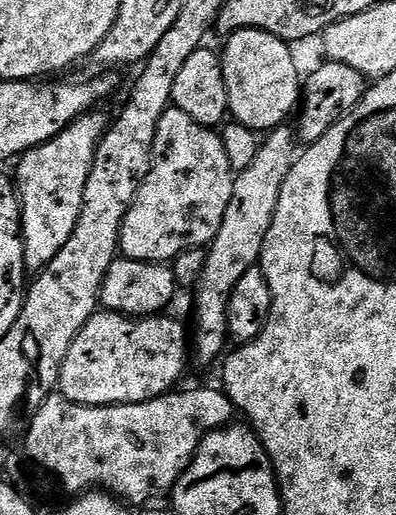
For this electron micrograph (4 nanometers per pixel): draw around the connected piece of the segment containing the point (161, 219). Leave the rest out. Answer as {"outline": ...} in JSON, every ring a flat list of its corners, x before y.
{"outline":[[171,105,164,117,160,117,160,125,156,129,154,163,122,222,121,254,136,261,166,263,188,249,206,247,216,233,220,233,220,221,224,221,228,201,232,201,235,178,236,173,228,165,228,153,224,153,219,132,192,121,188,113]]}

